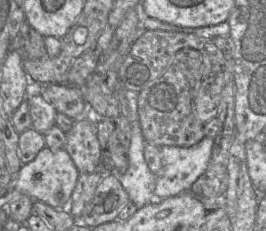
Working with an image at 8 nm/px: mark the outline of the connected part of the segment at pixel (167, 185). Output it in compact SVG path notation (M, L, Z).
M204 136L197 144L190 147L162 146L160 147L163 169L162 174L156 177L154 190L155 200L162 200L167 197L175 196L184 192L189 192L193 183L206 171L210 163L214 138Z

